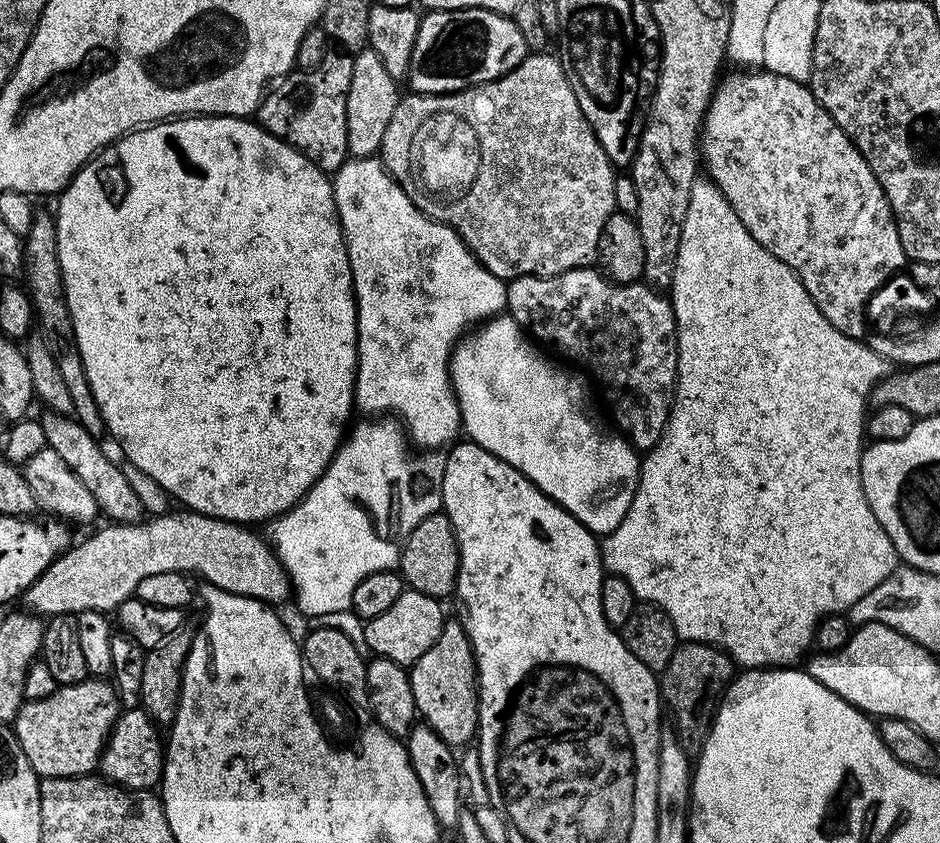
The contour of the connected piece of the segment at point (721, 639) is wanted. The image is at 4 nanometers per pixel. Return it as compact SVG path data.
M707 178L696 179L690 190L690 206L686 206L686 222L682 222L682 238L678 242L678 262L674 266L670 299L676 319L676 345L678 346L676 393L672 399L672 409L668 415L662 438L641 459L640 481L636 487L634 502L630 502L630 510L626 510L626 518L622 518L622 522L618 522L615 530L603 537L600 544L600 559L611 575L621 576L630 586L630 590L634 590L637 601L647 602L649 605L660 608L672 619L674 630L681 641L694 644L715 644L716 647L723 648L733 661L744 670L763 670L777 666L795 665L796 659L800 655L803 657L809 651L808 647L810 649L813 647L816 639L816 628L825 616L847 613L848 609L854 606L854 602L858 602L858 598L866 598L866 594L870 594L870 590L874 590L874 586L878 586L878 582L890 578L890 574L898 567L894 542L890 542L886 530L882 530L878 518L874 518L874 510L870 510L870 502L866 502L866 494L862 490L862 474L860 473L860 456L866 447L866 413L870 408L872 387L889 375L889 365L881 356L874 354L874 350L863 339L842 334L842 330L834 330L834 326L830 326L830 322L826 322L826 314L822 314L822 310L818 310L814 298L810 298L806 286L802 286L797 272L790 270L790 266L786 266L786 262L774 258L774 254L770 254L770 250L766 250L758 242L754 242L754 234L750 234L750 230L746 230L746 226L742 226L742 218L738 218L738 214L734 214L734 206L730 206L730 202L726 202L722 190L718 190L718 186Z

